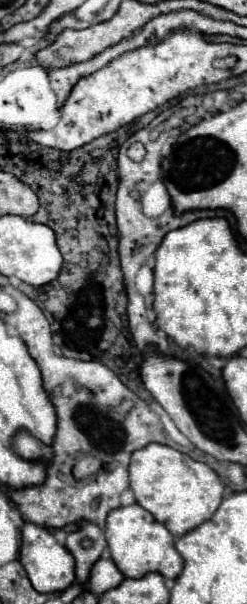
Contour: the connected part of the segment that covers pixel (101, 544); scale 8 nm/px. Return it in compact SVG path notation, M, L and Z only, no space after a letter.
M81 521L79 529L67 535L65 547L75 557L77 563L77 581L85 583L93 563L101 557L101 551L107 547L103 531L89 521Z

